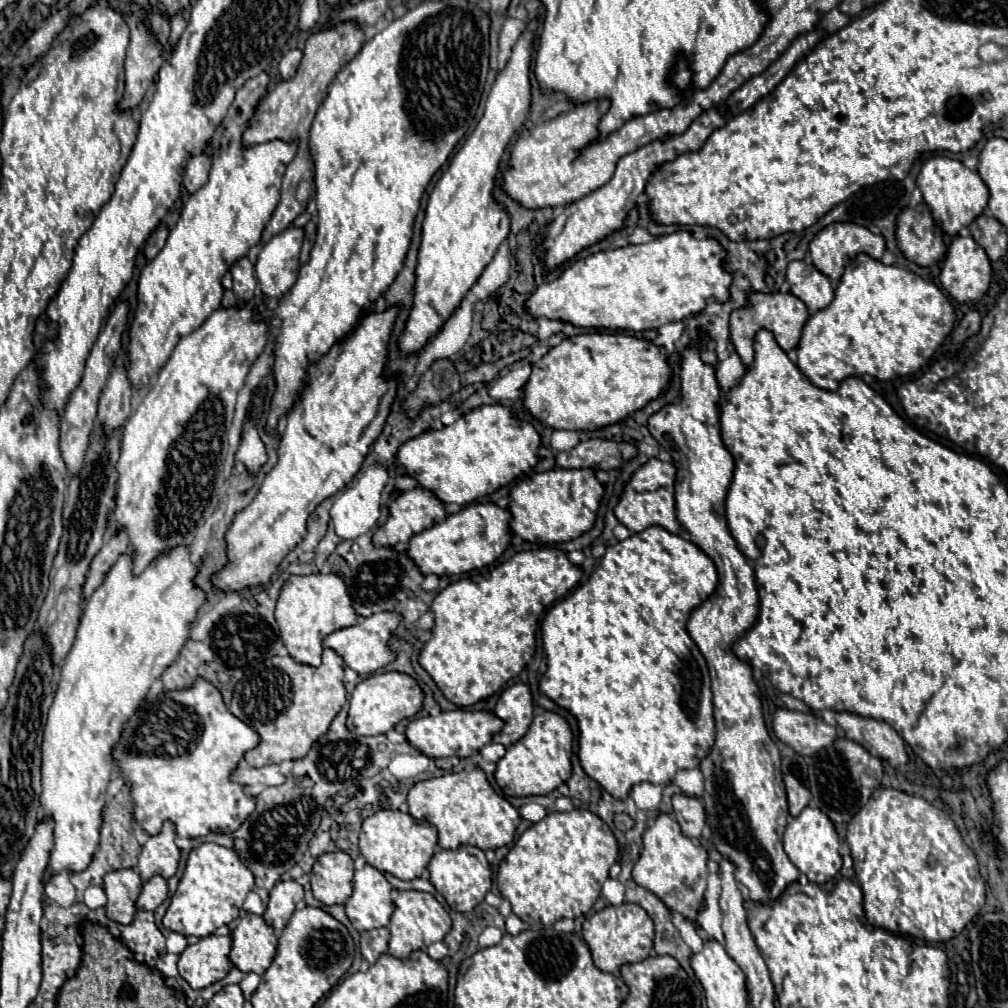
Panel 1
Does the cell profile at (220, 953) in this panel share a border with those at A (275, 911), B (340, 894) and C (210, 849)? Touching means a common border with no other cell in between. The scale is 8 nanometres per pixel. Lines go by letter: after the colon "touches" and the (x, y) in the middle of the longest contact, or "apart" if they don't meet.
A: apart
B: apart
C: touches (203, 937)

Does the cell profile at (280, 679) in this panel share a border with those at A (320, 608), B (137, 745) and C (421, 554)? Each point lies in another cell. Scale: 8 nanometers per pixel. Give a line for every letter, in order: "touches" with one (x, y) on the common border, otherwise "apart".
A: touches (307, 663)
B: touches (248, 725)
C: apart

